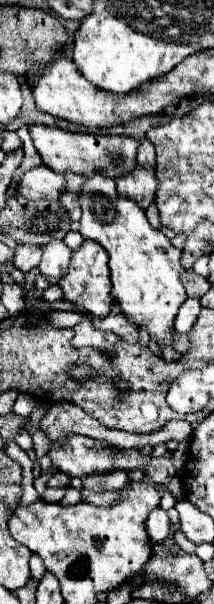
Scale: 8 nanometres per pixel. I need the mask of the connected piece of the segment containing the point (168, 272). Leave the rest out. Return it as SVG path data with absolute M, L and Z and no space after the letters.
M94 172L86 178L78 192L78 202L82 208L80 234L100 242L110 256L114 300L122 312L138 326L144 326L158 344L172 344L174 318L186 300L186 290L180 282L180 272L184 270L180 264L182 250L172 246L164 232L150 226L146 212L136 200L118 196L116 182L104 176L104 172Z

